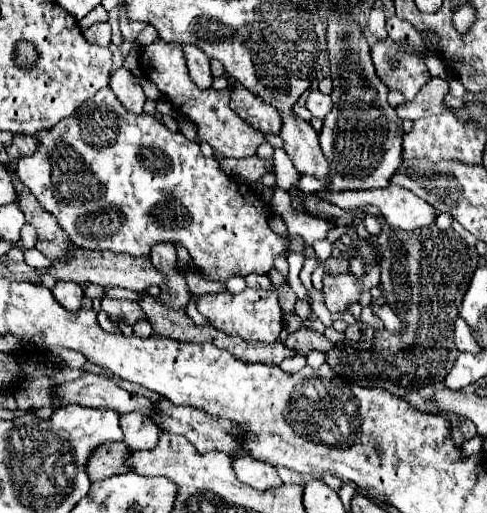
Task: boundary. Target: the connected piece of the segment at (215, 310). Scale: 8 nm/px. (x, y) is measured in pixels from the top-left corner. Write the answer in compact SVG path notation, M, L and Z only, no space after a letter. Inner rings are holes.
M245 289L237 295L233 295L229 291L201 295L197 301L197 309L215 329L221 329L227 333L237 333L245 341L275 343L283 329L283 317L281 317L275 289Z

